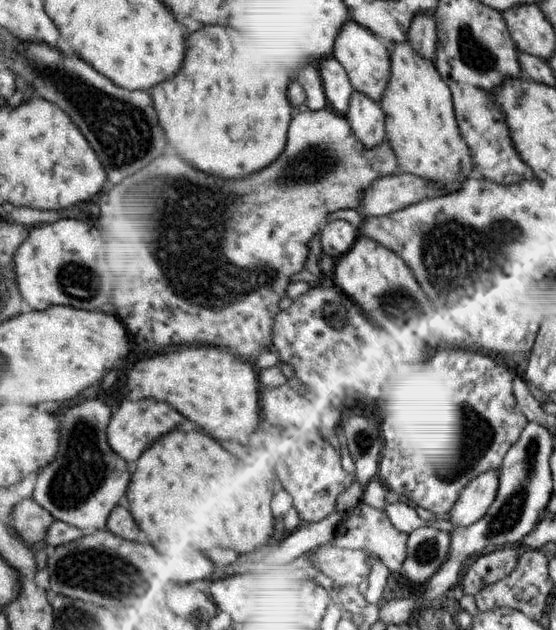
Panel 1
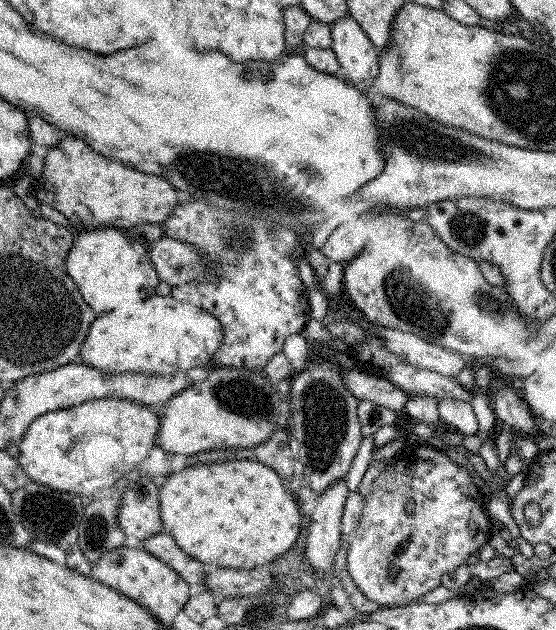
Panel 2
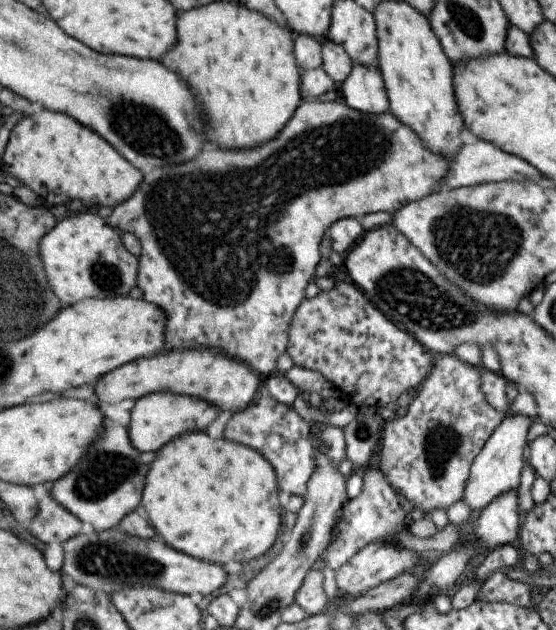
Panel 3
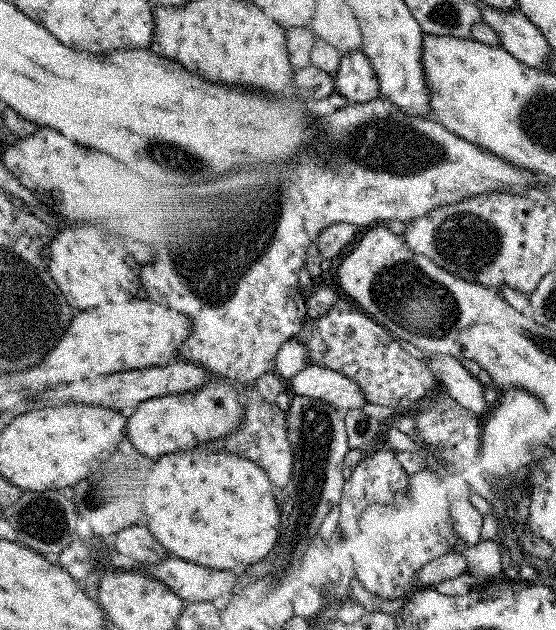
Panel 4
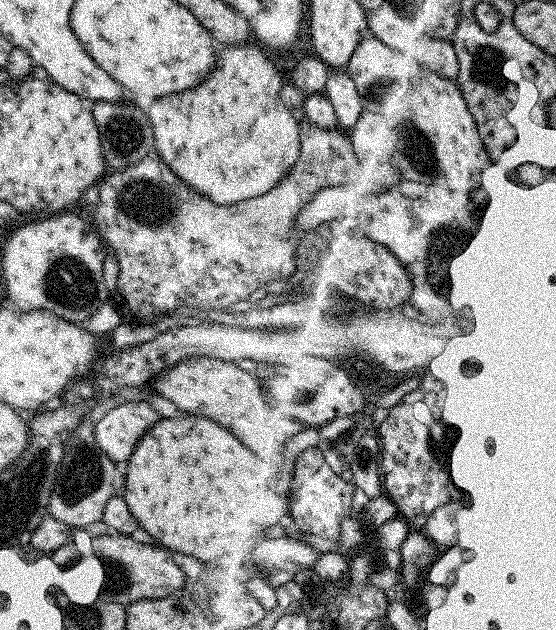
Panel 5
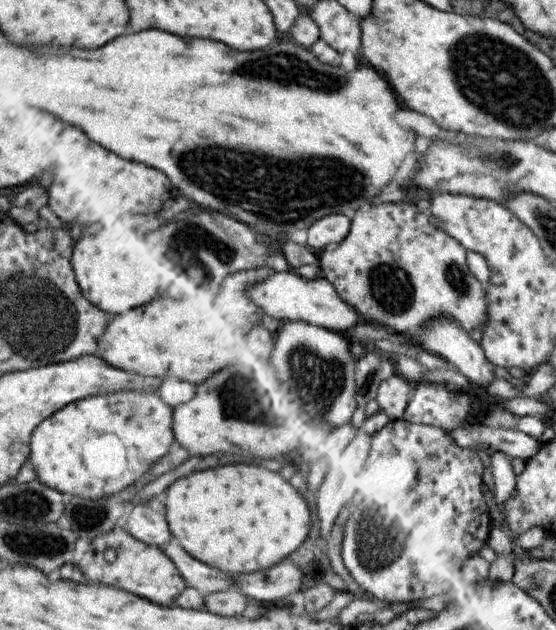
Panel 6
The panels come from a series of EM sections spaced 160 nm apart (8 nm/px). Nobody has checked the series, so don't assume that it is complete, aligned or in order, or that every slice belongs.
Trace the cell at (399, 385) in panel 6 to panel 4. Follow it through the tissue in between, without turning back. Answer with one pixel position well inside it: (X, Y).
(323, 384)

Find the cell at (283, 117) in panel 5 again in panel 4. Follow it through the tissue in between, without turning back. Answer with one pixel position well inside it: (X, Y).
(227, 41)

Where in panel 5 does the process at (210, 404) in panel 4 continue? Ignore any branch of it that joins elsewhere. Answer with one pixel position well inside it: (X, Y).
(116, 433)

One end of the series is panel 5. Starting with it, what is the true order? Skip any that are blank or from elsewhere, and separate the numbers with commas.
5, 1, 3, 4, 2, 6

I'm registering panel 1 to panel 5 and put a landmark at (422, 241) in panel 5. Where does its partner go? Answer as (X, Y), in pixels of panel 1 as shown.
(412, 255)

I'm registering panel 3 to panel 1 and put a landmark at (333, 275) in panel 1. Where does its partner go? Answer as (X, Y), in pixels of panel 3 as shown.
(341, 268)

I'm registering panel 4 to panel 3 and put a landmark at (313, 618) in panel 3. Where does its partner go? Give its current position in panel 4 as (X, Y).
(320, 613)

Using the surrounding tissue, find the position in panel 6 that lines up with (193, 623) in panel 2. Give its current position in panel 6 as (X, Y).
(194, 624)

